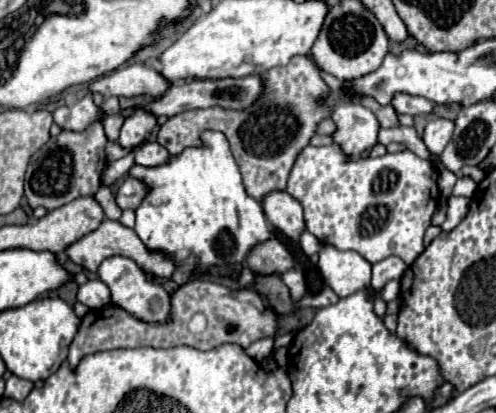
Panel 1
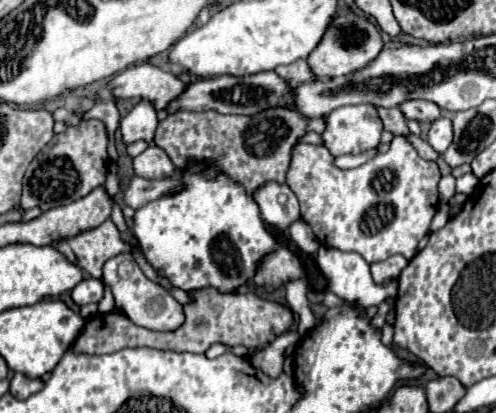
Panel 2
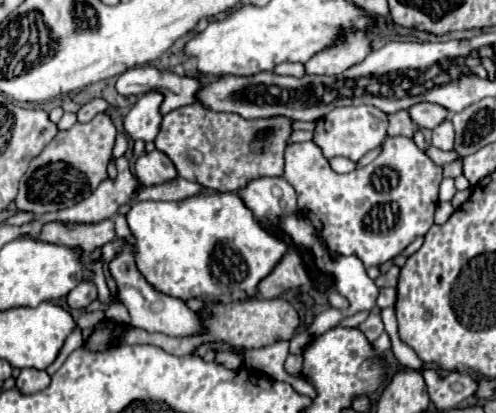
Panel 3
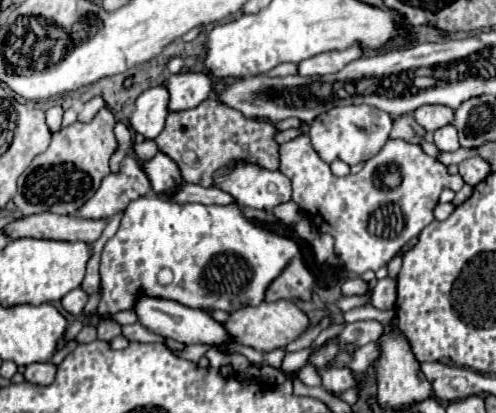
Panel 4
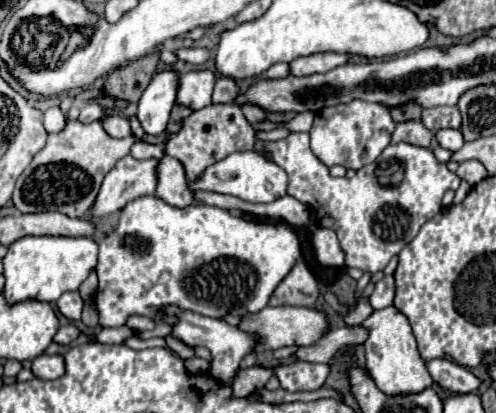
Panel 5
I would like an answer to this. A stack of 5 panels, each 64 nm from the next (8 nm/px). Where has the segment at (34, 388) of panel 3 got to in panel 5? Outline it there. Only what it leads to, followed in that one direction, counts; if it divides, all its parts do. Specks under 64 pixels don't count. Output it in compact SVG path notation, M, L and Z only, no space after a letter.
M42 354L38 358L34 358L32 362L32 372L34 376L42 378L42 380L54 380L64 376L64 356L62 354Z

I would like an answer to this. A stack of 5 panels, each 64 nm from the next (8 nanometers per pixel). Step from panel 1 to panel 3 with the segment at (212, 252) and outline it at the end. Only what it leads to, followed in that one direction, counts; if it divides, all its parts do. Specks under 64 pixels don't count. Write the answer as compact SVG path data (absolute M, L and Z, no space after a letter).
M224 192L220 196L206 194L182 202L132 202L126 220L136 240L134 260L140 268L140 274L158 292L180 300L224 300L224 304L228 304L228 300L248 300L248 296L254 300L258 294L256 284L260 284L260 280L264 280L264 276L276 268L276 260L286 256L290 250L288 244L268 234L258 224L254 214L240 198L236 198L234 192Z

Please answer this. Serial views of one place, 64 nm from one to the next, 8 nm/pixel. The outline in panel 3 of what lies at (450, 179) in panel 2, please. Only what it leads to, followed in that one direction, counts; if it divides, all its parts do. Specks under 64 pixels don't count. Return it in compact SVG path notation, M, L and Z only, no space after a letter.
M444 178L442 184L440 184L440 202L448 202L448 200L452 200L454 194L456 194L454 180L452 180L452 178Z

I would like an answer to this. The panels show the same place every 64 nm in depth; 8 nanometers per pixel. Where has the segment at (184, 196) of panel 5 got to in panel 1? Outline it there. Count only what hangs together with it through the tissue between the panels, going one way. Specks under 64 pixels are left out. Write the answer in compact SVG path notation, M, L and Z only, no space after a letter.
M148 142L134 154L134 162L140 166L146 166L146 168L168 164L168 158L170 158L168 150L164 146L160 146L158 142Z

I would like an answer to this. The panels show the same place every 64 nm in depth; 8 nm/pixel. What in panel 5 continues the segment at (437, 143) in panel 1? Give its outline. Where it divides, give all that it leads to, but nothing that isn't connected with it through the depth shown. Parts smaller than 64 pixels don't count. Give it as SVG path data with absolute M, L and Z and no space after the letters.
M446 128L446 130L438 130L436 132L436 140L442 148L446 150L460 150L464 146L464 138L462 138L462 132L460 130L452 130L452 128Z

